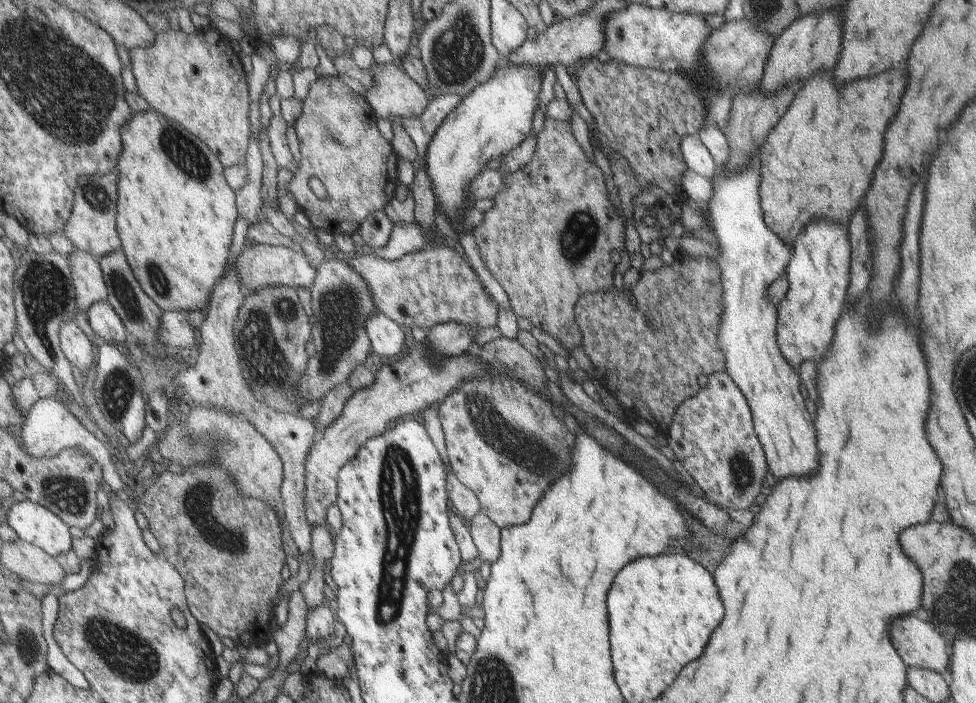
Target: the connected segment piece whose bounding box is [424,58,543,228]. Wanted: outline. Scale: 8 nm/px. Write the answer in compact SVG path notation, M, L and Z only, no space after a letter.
M501 58L492 76L483 84L476 86L470 93L464 95L460 103L443 119L443 122L435 129L431 140L428 142L424 156L426 173L430 187L439 212L445 216L447 222L457 228L465 212L473 207L473 202L468 201L470 185L477 176L486 169L487 160L503 157L511 149L514 149L531 130L531 112L537 104L537 92L539 92L539 77L534 67L528 65L515 65L506 58Z

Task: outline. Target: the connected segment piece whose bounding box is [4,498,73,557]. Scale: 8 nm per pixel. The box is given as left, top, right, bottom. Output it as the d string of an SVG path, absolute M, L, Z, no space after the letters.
M29 498L7 509L4 520L19 537L51 556L59 556L73 548L70 526L58 514Z

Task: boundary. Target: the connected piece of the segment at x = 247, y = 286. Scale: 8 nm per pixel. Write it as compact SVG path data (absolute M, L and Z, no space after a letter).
M251 244L246 246L237 260L238 279L245 296L249 293L259 293L267 287L291 287L292 289L303 287L311 292L318 273L307 262L307 256L303 254L303 251L283 246Z

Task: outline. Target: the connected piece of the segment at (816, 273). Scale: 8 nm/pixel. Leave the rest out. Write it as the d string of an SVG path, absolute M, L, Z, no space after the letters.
M813 222L803 234L803 242L793 246L791 266L787 266L787 294L779 304L779 350L797 372L805 360L819 362L827 354L833 326L841 314L849 282L849 246L845 230L831 222Z

